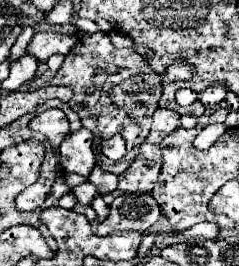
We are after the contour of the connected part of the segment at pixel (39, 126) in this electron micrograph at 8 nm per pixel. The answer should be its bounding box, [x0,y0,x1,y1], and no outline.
[29,109,69,151]

